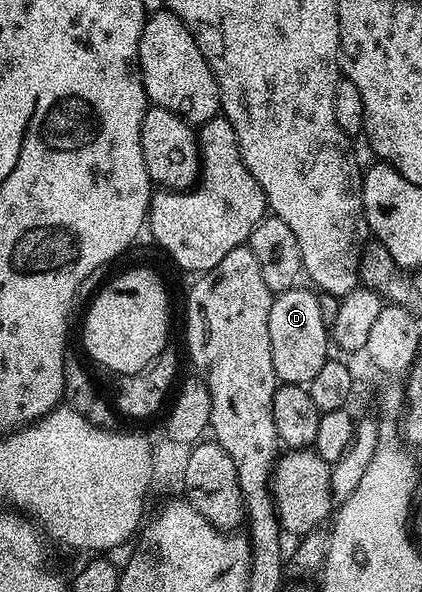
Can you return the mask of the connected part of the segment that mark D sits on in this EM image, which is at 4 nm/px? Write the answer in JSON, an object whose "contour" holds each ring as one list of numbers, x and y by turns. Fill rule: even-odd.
{"contour":[[295,286,275,295,268,314,268,342,272,342,272,366,276,366,279,381,306,386,328,358,328,327,321,317,317,295,309,287,302,287]]}

